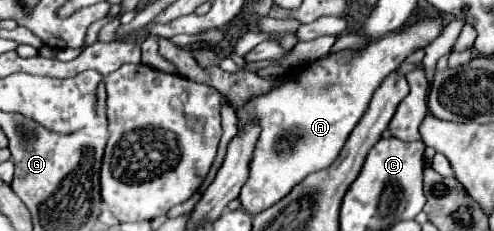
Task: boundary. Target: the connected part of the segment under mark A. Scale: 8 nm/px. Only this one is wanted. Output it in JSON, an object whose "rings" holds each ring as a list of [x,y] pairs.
{"rings":[[[424,17],[406,29],[394,31],[370,43],[360,53],[346,49],[328,55],[316,61],[312,69],[288,75],[282,79],[278,89],[272,89],[268,95],[256,97],[238,109],[240,125],[250,117],[256,117],[262,125],[256,151],[250,161],[250,177],[240,191],[242,209],[250,215],[258,215],[286,197],[290,189],[302,183],[310,173],[330,165],[344,147],[348,133],[366,113],[382,79],[396,71],[410,53],[428,47],[444,31],[444,27],[442,17]]]}

